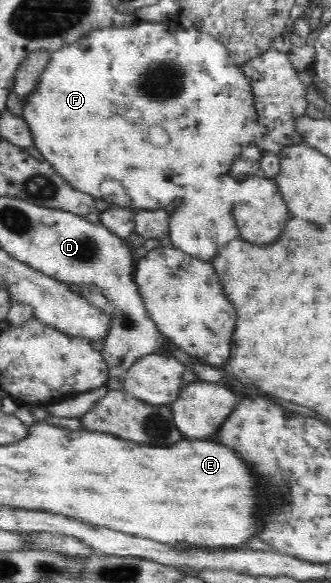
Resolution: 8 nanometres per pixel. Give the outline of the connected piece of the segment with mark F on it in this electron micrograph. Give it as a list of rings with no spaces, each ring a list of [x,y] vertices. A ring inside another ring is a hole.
[[[167,22],[100,29],[61,48],[50,56],[37,90],[23,101],[22,118],[32,133],[34,146],[73,188],[120,207],[145,210],[165,208],[173,200],[183,198],[183,188],[193,186],[191,182],[197,174],[193,168],[201,168],[201,164],[209,170],[217,168],[215,172],[227,172],[260,129],[251,83],[226,48],[214,36],[194,26],[183,29],[179,24]],[[163,62],[185,72],[185,86],[179,96],[157,100],[141,96],[139,92],[123,92],[121,102],[115,100],[121,90],[119,78],[141,78],[145,70]]]

